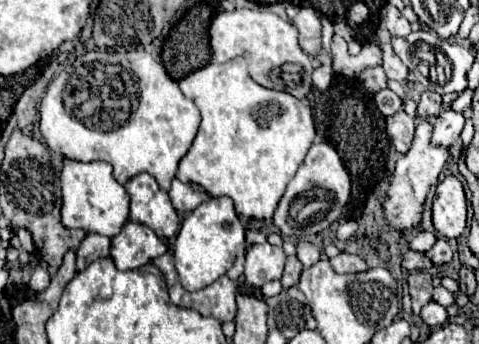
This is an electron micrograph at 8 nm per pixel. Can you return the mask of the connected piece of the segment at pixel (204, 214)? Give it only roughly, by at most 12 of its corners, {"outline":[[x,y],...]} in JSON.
{"outline":[[228,196],[184,218],[174,244],[180,284],[194,292],[246,251]]}

